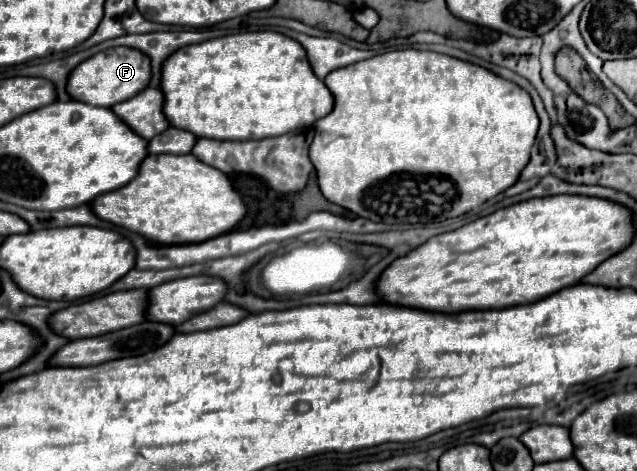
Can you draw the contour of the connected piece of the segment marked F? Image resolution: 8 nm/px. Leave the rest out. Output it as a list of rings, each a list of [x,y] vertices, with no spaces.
[[[109,48],[105,52],[99,52],[85,62],[81,62],[67,80],[67,94],[85,104],[111,108],[113,104],[121,100],[129,100],[129,96],[135,96],[149,84],[151,78],[151,66],[149,58],[143,52],[133,52],[133,48]]]

